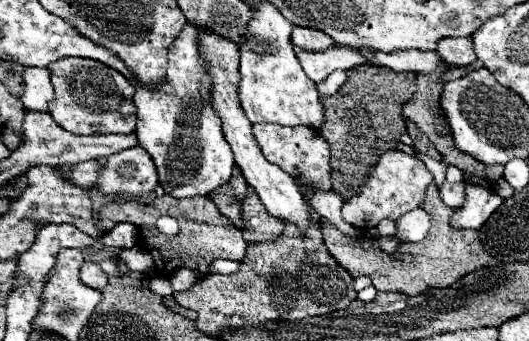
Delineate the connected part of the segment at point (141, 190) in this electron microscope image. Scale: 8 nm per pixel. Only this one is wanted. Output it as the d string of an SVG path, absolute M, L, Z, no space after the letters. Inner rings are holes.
M130 147L108 157L96 179L96 189L106 197L146 197L158 185L156 167L150 155L140 147Z

